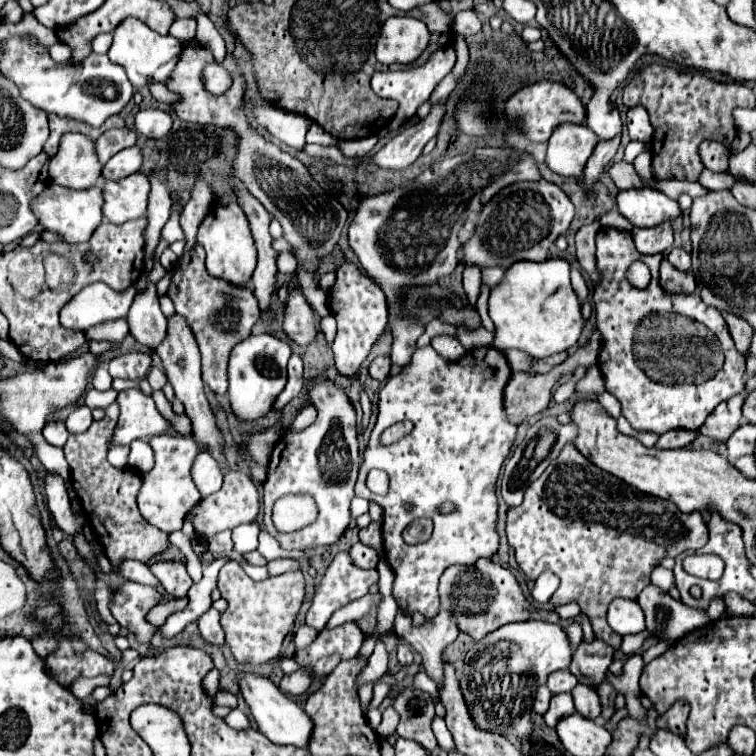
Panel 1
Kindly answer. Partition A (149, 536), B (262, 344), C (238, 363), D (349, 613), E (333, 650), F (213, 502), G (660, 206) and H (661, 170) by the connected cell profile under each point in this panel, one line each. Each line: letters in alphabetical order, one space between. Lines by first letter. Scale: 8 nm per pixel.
A
B C
D
E
F
G
H

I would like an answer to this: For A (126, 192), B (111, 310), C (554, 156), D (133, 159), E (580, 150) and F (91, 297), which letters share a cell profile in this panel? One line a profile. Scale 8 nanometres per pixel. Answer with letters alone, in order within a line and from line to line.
A
B F
C E
D

